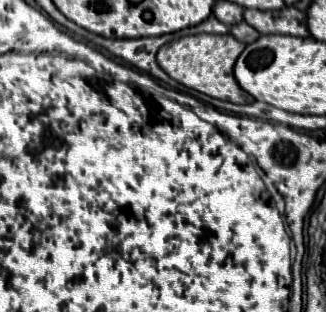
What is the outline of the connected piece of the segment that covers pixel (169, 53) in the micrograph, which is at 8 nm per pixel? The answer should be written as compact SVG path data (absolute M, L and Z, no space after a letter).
M200 33L200 35L186 35L180 39L174 39L166 43L158 51L158 65L178 83L196 89L200 93L206 93L214 99L222 101L232 101L232 103L252 103L252 95L242 91L242 87L236 83L232 75L232 67L242 53L246 45L238 43L230 33L228 35L210 35L210 33Z

